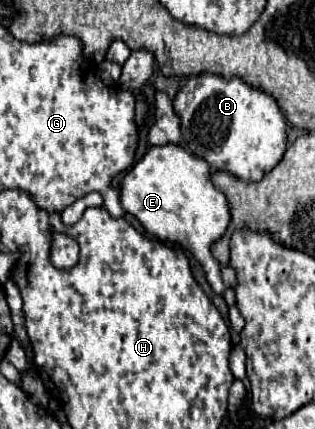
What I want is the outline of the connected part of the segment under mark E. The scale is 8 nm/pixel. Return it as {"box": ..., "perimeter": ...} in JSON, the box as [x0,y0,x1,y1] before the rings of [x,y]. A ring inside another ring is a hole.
{"box":[121,144,229,292],"perimeter":[[[179,144],[151,146],[121,180],[121,206],[125,212],[133,214],[151,236],[189,250],[201,264],[213,292],[225,292],[221,266],[213,260],[209,248],[213,240],[219,240],[225,234],[229,224],[229,206],[225,196],[211,184],[209,164],[205,160],[189,154]]]}

